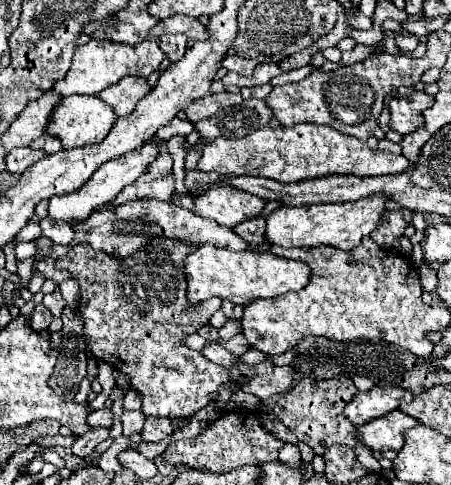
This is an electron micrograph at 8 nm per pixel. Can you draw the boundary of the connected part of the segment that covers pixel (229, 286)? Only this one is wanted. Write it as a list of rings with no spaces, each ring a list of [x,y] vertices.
[[[202,244],[192,254],[186,256],[184,274],[186,274],[186,284],[188,284],[186,286],[186,298],[192,304],[198,304],[198,302],[204,302],[208,298],[218,296],[222,300],[230,300],[232,304],[246,306],[248,302],[258,300],[258,298],[276,298],[276,296],[292,292],[292,290],[294,292],[302,290],[310,280],[310,268],[306,264],[302,264],[302,262],[294,262],[294,260],[288,260],[288,258],[278,258],[272,252],[266,252],[266,254],[232,252],[232,250],[226,250],[226,248],[216,248],[212,244]]]

